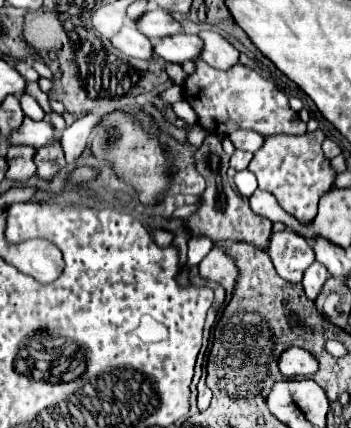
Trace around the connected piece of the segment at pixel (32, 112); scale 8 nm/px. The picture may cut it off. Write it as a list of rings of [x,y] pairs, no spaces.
[[[24,95],[24,97],[20,99],[20,105],[22,105],[22,111],[24,111],[26,117],[32,117],[32,119],[36,119],[36,121],[44,119],[42,107],[40,107],[40,105],[36,103],[36,99],[32,99],[30,95]]]

